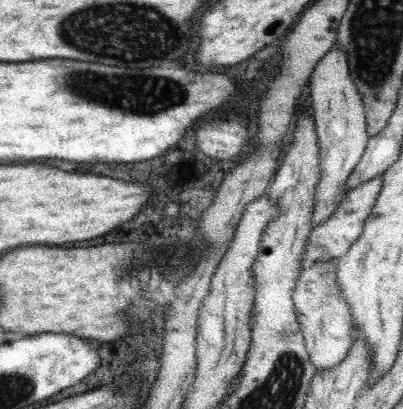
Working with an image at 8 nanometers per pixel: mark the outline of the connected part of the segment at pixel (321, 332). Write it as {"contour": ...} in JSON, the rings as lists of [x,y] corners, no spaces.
{"contour":[[[319,260],[303,267],[293,287],[292,300],[296,306],[297,323],[304,336],[304,347],[315,374],[337,366],[352,347],[353,323],[351,308],[342,298],[337,283],[335,261]]]}

